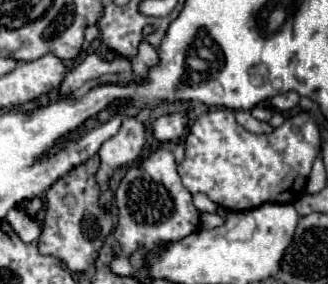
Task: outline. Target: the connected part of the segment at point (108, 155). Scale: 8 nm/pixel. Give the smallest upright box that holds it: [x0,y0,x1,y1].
[95,116,147,184]

